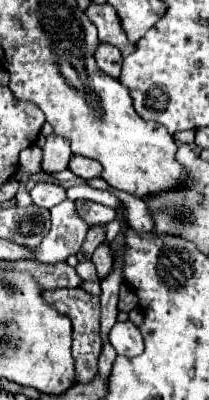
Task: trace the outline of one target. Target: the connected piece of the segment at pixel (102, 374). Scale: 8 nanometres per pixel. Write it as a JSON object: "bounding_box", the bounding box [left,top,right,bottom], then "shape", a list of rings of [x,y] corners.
{"bounding_box":[97,338,117,380],"shape":[[[105,338],[105,348],[103,348],[101,356],[99,356],[99,372],[97,372],[97,378],[101,378],[101,380],[107,380],[107,378],[109,378],[111,364],[113,364],[115,356],[117,356],[117,354],[115,354],[113,346],[111,346],[111,344],[109,344],[109,340]]]}

